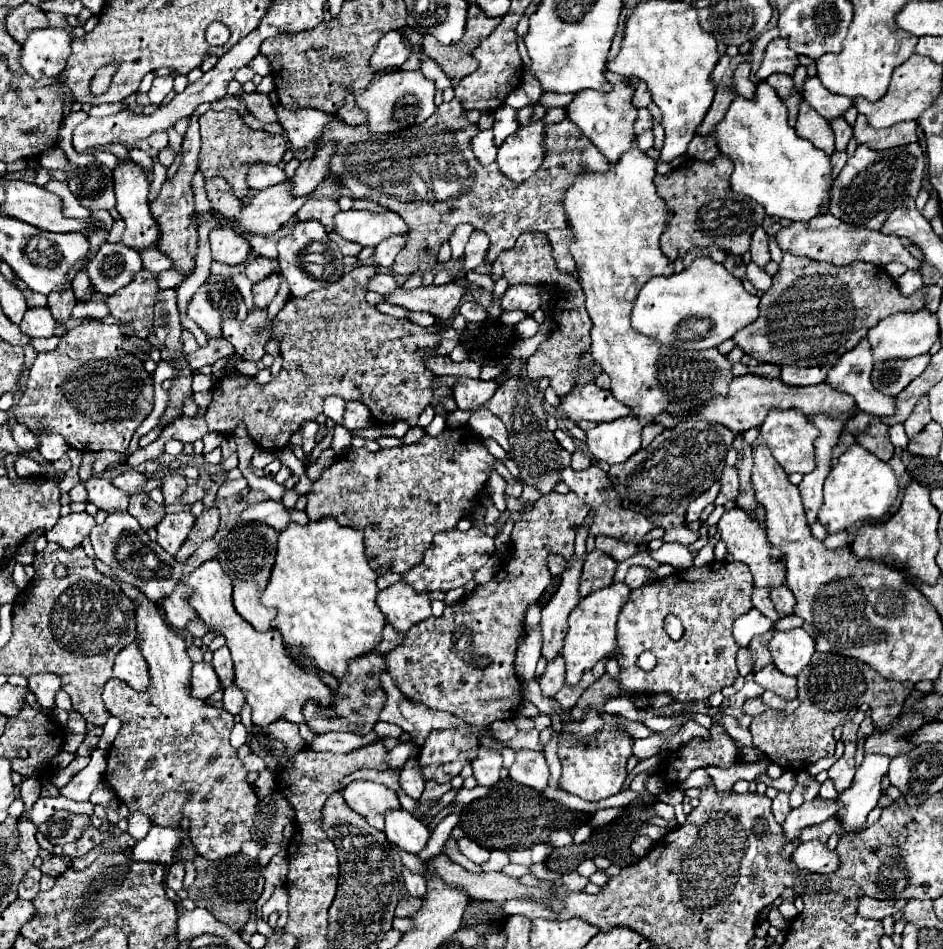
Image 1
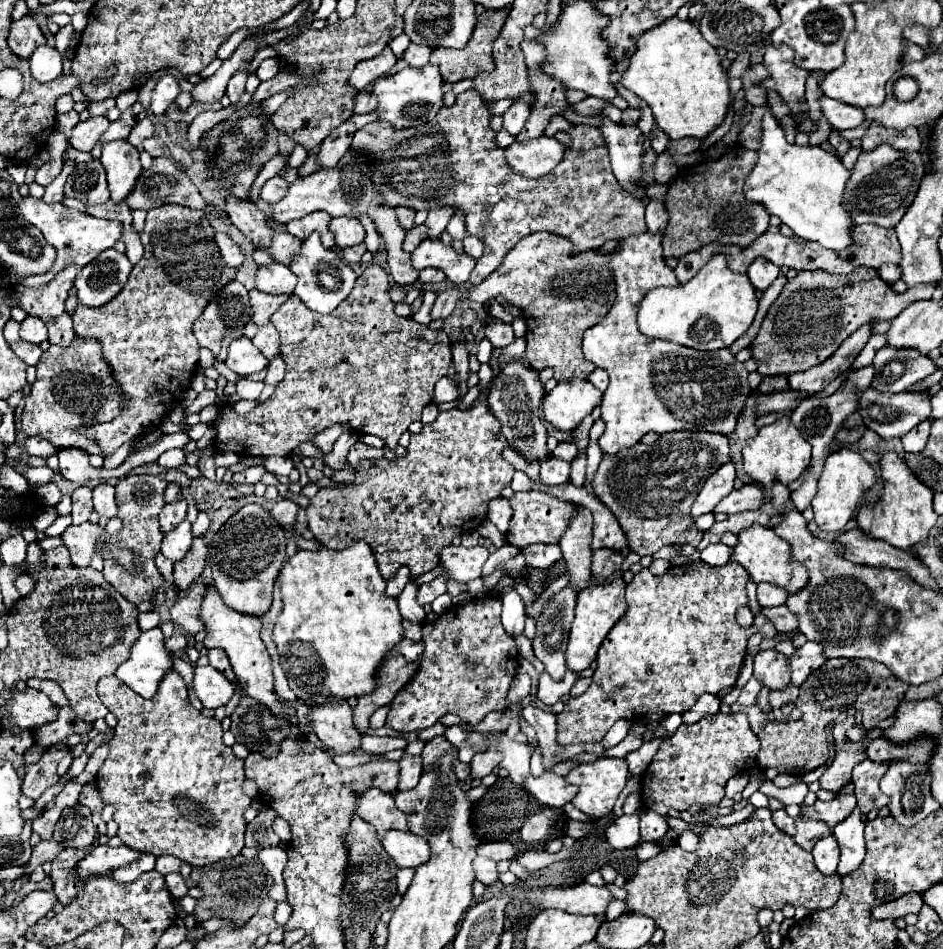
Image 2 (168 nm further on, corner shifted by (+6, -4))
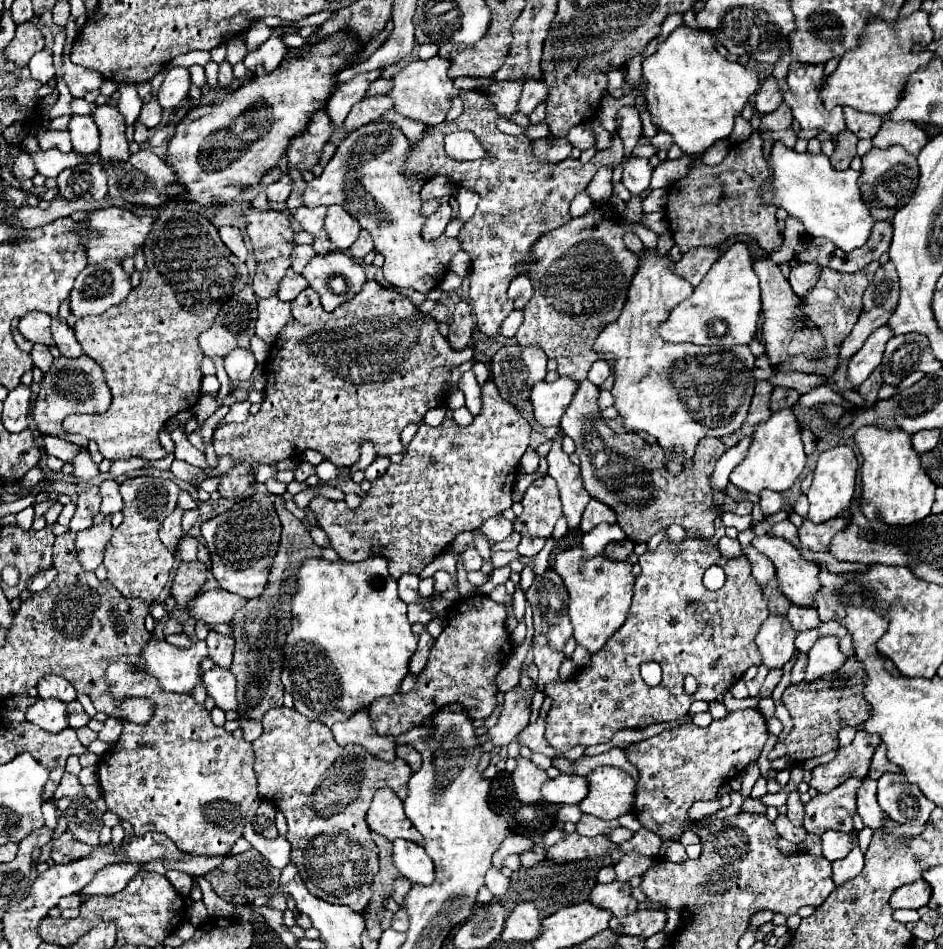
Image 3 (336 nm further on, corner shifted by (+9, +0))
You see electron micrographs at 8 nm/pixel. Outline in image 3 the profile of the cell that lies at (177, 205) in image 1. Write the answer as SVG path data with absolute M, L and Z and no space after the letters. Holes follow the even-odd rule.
M169 207L159 209L155 225L147 235L147 241L143 243L143 253L145 269L141 271L139 287L133 287L127 299L107 309L107 313L81 317L73 327L83 353L103 367L105 381L109 383L113 393L113 403L103 415L69 415L63 421L63 429L67 433L77 433L87 437L89 441L95 441L99 445L99 453L111 461L129 457L145 457L149 461L155 461L167 455L159 442L159 429L179 411L185 411L187 407L191 409L201 395L203 375L199 371L199 365L205 355L197 343L197 337L211 327L221 301L229 299L239 289L243 289L243 285L247 285L247 265L223 245L217 229L205 217L193 211Z

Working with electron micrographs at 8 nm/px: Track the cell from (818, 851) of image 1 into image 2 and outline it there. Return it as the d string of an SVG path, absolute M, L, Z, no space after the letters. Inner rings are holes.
M828 835L824 839L820 839L814 845L814 863L822 873L834 875L836 867L838 867L838 857L840 857L840 849L838 849L838 841L834 835Z

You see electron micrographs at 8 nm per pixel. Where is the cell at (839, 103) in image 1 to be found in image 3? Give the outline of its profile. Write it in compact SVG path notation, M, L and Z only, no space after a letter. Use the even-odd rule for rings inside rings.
M843 107L843 115L845 115L847 129L853 131L859 139L871 139L881 125L881 117L863 113L863 111L855 111L851 107Z

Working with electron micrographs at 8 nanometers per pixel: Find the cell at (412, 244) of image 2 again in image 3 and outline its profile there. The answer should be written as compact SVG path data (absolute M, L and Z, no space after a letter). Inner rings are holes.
M447 199L441 201L439 209L427 217L425 225L423 225L423 233L421 237L427 241L427 239L437 239L443 235L445 231L445 225L451 221L451 205L447 203Z

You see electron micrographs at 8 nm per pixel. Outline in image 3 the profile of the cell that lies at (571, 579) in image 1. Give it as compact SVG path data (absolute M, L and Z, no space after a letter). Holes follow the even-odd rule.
M559 435L547 455L547 461L549 461L547 475L551 475L557 481L561 503L563 503L563 517L567 519L567 527L569 527L569 531L577 531L579 523L581 523L581 515L583 515L587 503L591 501L591 497L583 487L579 467L569 461L567 453L563 453Z

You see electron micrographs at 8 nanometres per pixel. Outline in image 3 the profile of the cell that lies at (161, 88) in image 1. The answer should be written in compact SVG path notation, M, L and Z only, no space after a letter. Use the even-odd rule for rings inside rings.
M171 67L157 91L157 97L159 97L159 105L163 109L169 109L169 107L177 107L185 97L187 97L187 91L189 91L189 71L183 69L183 67Z

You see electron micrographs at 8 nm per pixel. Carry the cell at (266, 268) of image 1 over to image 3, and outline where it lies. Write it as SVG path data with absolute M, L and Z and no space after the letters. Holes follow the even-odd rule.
M287 269L285 277L283 277L283 283L279 283L277 297L281 301L293 301L305 287L307 287L307 281L301 275L297 275L293 269Z

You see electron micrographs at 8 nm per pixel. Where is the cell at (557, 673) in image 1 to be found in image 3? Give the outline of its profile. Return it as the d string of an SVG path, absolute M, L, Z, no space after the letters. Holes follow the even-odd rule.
M553 569L537 575L527 591L527 601L533 607L535 635L545 635L551 649L563 651L565 643L573 635L567 613L569 597L563 579Z

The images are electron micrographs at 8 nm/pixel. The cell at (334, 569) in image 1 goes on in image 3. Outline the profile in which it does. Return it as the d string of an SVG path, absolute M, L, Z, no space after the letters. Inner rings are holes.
M379 555L367 557L367 561L327 561L327 559L305 559L303 565L299 567L297 573L297 591L293 595L291 601L291 613L293 613L293 631L287 635L285 641L285 661L283 661L283 673L281 673L281 683L285 685L285 691L289 691L295 699L295 709L305 715L311 721L321 721L327 727L331 727L337 721L345 721L347 717L351 717L355 711L359 711L363 705L367 707L371 701L379 699L379 697L389 697L393 693L397 693L399 683L403 681L403 677L407 675L407 665L409 659L413 655L413 651L417 649L417 637L411 631L411 625L407 621L407 605L399 599L397 595L397 581L389 575L387 571L387 561Z

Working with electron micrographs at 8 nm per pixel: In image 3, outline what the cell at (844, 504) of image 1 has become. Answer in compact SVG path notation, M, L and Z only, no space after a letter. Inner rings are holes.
M839 445L839 447L833 447L833 449L827 449L819 455L819 461L817 461L817 467L813 471L813 485L807 493L809 497L809 521L813 523L825 523L833 517L839 517L851 503L851 497L853 497L853 489L855 489L855 477L857 477L857 459L855 459L855 453L851 447L845 447L845 445Z

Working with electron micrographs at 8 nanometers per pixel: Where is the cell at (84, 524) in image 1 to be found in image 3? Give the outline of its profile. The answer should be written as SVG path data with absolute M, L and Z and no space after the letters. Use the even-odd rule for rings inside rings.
M103 521L99 525L93 525L91 529L79 531L75 539L75 549L79 563L85 571L95 571L103 561L103 549L107 541L111 539L111 523Z

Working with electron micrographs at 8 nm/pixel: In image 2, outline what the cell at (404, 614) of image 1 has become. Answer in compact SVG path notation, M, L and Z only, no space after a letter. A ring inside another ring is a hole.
M436 577L434 581L420 585L420 591L418 591L416 597L418 597L420 605L430 605L442 593L446 593L446 579L444 577Z

